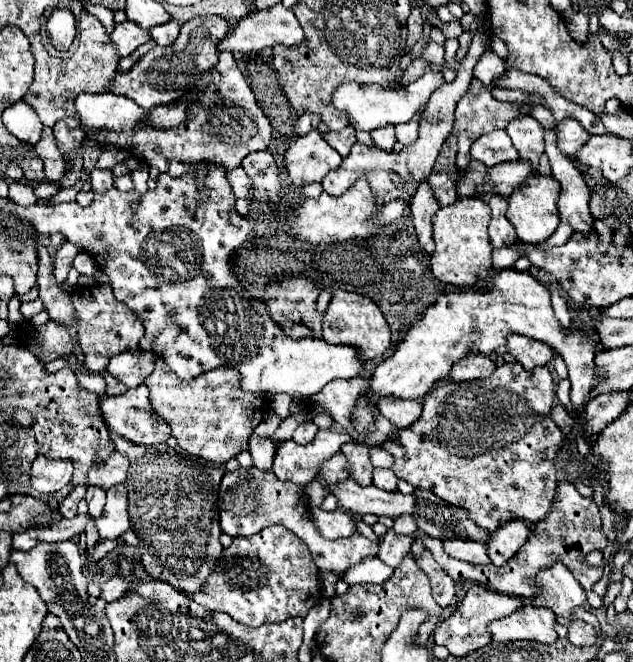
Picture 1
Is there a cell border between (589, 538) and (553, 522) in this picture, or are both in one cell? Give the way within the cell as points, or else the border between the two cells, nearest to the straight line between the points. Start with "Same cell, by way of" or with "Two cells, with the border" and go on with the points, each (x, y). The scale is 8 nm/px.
Same cell, by way of (579, 531)

